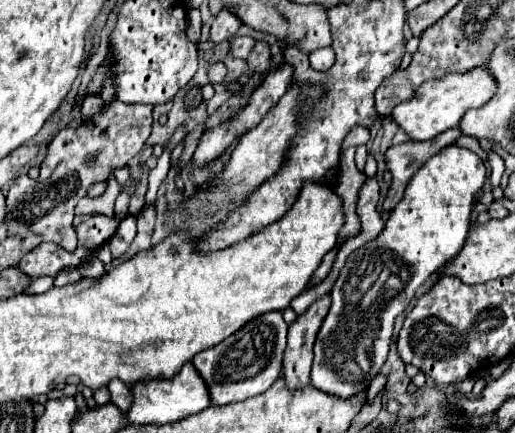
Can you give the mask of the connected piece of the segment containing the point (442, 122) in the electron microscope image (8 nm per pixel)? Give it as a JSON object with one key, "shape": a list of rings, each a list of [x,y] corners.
{"shape":[[[477,67],[463,75],[453,73],[421,83],[409,101],[403,101],[397,105],[397,109],[393,109],[391,117],[409,135],[409,139],[429,141],[439,133],[457,127],[467,109],[485,105],[489,97],[493,97],[493,77],[489,77],[483,67]]]}

